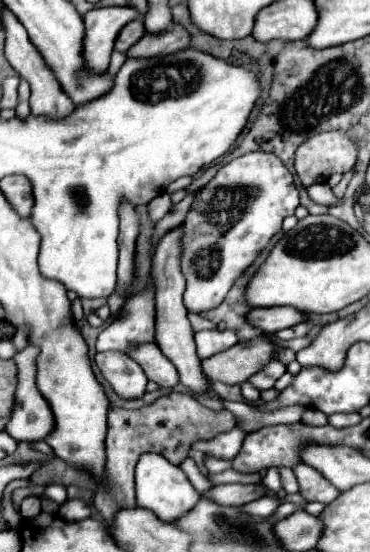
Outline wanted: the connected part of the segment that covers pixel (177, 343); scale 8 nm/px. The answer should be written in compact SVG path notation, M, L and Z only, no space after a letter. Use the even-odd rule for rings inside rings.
M176 226L160 238L154 254L152 274L156 280L156 344L164 352L164 356L172 360L172 364L176 366L180 374L180 382L188 386L194 394L206 394L210 392L210 380L200 368L202 360L196 354L194 332L186 318L186 306L182 302L186 282L180 270L180 258L182 258L182 226Z

